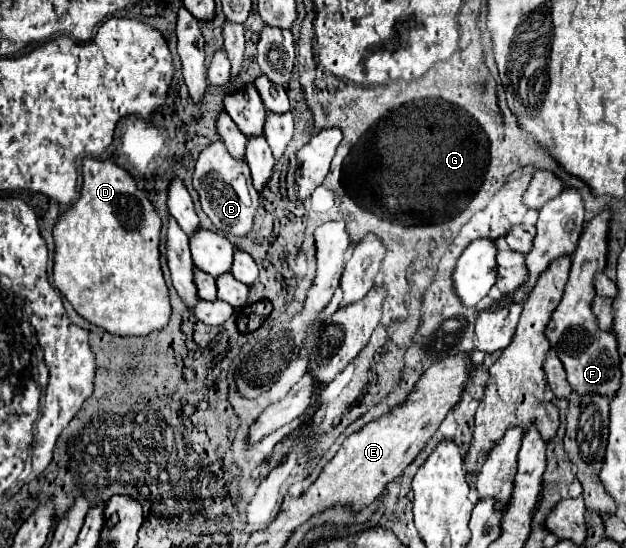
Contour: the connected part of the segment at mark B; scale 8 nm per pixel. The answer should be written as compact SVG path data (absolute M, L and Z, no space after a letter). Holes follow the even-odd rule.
M216 143L216 145L204 149L204 153L200 153L200 157L196 161L196 171L194 171L194 189L200 195L202 211L210 217L210 221L214 223L214 227L218 231L222 231L226 235L234 235L234 237L250 235L250 231L254 227L260 195L256 193L254 185L252 185L248 165L244 161L232 159L230 153L226 153L224 143ZM238 177L246 179L246 189L234 185L234 181Z

